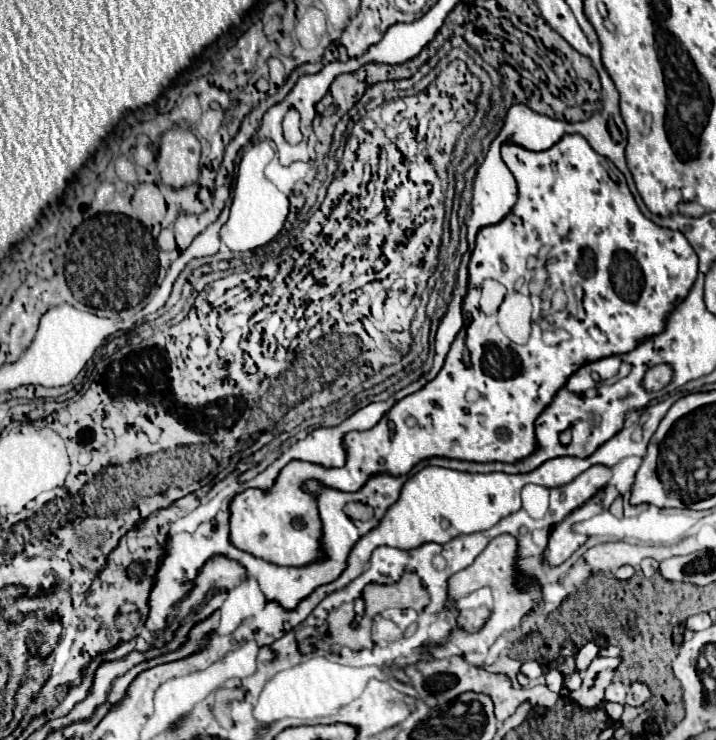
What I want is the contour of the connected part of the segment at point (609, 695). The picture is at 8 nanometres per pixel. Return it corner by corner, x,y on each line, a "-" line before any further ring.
616,681
616,683
612,683
608,689
606,689
606,701
614,701
614,703
626,703
626,687
620,683
620,681

